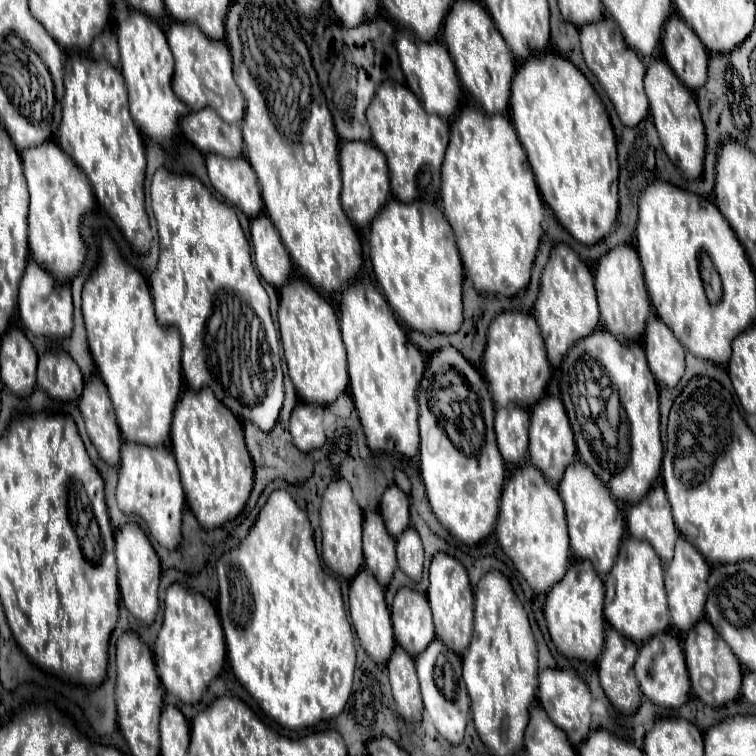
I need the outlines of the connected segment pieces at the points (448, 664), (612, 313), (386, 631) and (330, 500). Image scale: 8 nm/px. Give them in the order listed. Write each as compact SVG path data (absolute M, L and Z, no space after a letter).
M432 640L430 646L416 656L416 670L422 688L424 710L430 714L438 732L450 742L460 744L464 740L464 730L470 716L470 696L462 680L462 660L454 654L442 640Z
M620 244L612 248L596 266L596 294L600 304L600 320L606 330L624 340L640 340L646 328L646 320L652 312L650 296L646 292L642 264L638 260L638 252L630 244Z
M362 568L350 586L350 618L352 624L356 628L356 634L360 638L360 644L364 646L364 650L368 652L368 656L374 662L386 662L390 658L390 652L396 646L394 640L394 628L392 628L392 620L390 620L390 610L386 604L386 594L384 594L384 586L376 580L376 576Z
M336 478L328 484L322 496L320 506L320 524L322 524L322 558L332 572L352 578L364 566L362 554L362 510L354 500L352 488L344 478Z

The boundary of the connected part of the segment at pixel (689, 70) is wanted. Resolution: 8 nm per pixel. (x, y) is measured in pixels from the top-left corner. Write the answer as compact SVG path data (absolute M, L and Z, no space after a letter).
M672 14L666 20L662 32L662 48L666 62L686 84L686 88L702 88L702 84L706 82L710 54L696 32L678 14Z

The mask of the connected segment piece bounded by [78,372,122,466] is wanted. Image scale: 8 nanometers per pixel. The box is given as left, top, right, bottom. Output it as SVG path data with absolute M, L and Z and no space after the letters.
M94 372L84 382L82 398L78 402L80 412L86 422L86 432L96 446L98 454L112 466L118 466L122 434L116 424L114 406L108 396L108 388L102 382L100 374Z

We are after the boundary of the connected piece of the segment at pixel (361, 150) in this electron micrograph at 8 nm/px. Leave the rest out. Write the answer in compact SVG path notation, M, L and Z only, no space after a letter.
M344 142L340 148L340 172L344 212L358 228L366 228L370 220L374 220L390 192L390 172L386 156L382 156L382 152L378 152L372 142Z

